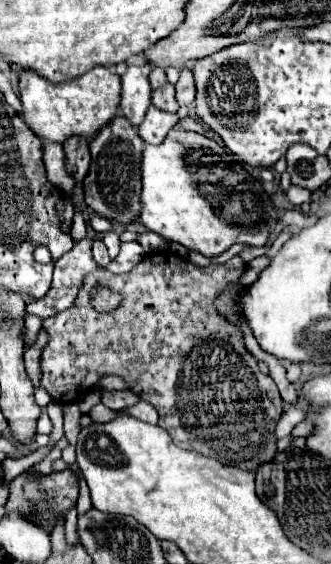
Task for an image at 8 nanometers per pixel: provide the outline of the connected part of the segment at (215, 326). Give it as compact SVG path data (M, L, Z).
M168 254L146 256L132 272L110 276L106 286L118 290L124 298L122 306L110 314L98 314L90 306L90 290L92 286L98 286L98 282L86 278L78 290L74 308L44 320L44 330L48 332L50 342L40 360L44 372L42 388L54 402L68 404L78 402L82 394L86 394L84 390L94 388L102 376L120 376L128 390L158 410L158 424L172 436L176 446L212 456L222 464L256 470L262 462L272 462L272 456L278 454L274 428L282 414L282 398L274 380L260 372L254 356L244 348L238 326L230 324L214 308L216 296L220 296L228 284L236 284L246 266L240 256L234 256L234 268L230 268L230 264L210 264L208 268L200 268L190 262L178 266L176 260L176 256Z

